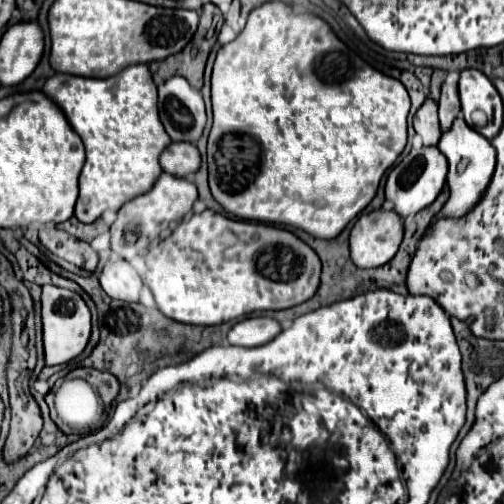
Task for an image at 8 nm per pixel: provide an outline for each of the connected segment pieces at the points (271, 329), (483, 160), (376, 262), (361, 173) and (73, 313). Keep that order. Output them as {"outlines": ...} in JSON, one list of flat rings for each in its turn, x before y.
{"outlines":[[[251,317,235,323,227,333,229,345,243,345,243,347,257,347,265,345,267,341,279,335,281,327,275,319,269,317]],[[459,115,453,123,453,127,441,135,439,151,449,161,449,173,447,173,447,185,449,185,449,199,443,205,443,209,435,215,435,219,459,219,467,215,479,201,481,195,485,195,485,189,491,181,491,175,495,171,495,151,489,139,485,139,481,133,471,129,463,117]],[[377,209,361,215,349,235,353,265,375,269,389,263,403,239,401,227,401,217,393,209]],[[269,1,249,13,245,29,239,37,223,45,217,51,213,73,211,73,211,103,213,103,213,127,207,143,207,167,209,167,209,189,215,201,231,215,247,221,259,223,283,223,311,233,313,237,333,239,345,225,361,213,377,193,383,173,397,161,407,143,407,115,409,115,409,95,401,81,387,77,369,65,353,63,353,53,345,43,341,43,325,21,309,13,295,13,289,5,281,1]],[[45,285,41,291,41,321,43,321,45,365,61,365,81,355,91,335,91,313,77,293]]]}

